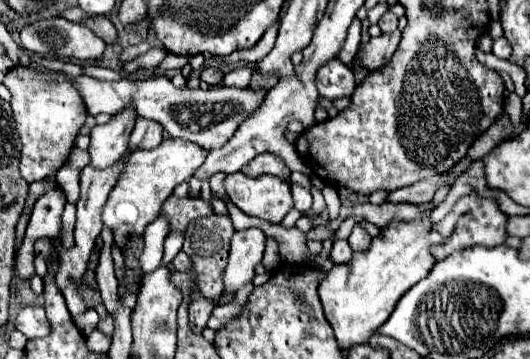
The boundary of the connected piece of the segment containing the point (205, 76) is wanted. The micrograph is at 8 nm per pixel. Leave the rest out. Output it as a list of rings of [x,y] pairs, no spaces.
[[[206,67],[200,71],[200,79],[204,83],[208,83],[210,87],[214,87],[214,85],[218,85],[222,81],[222,71],[218,67]]]

